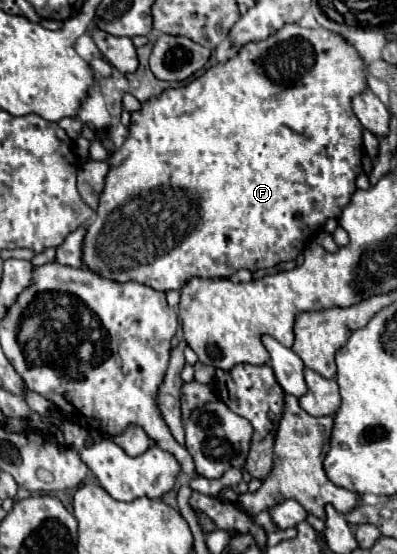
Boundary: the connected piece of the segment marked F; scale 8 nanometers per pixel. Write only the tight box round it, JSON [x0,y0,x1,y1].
[83,25,365,291]

